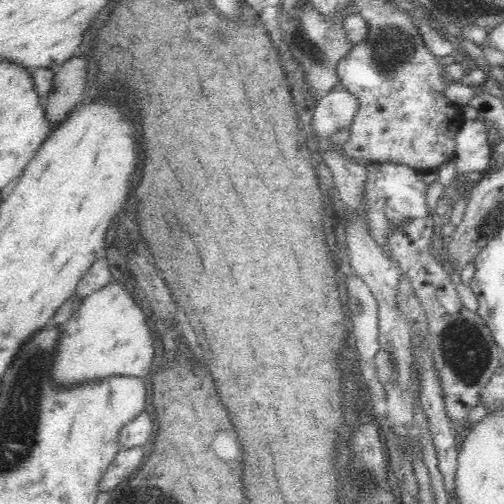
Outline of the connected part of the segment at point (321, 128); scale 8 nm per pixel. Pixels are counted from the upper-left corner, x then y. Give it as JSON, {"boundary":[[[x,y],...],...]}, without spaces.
{"boundary":[[[337,84],[308,109],[307,122],[317,134],[317,140],[328,142],[338,130],[346,130],[357,111],[357,98]]]}

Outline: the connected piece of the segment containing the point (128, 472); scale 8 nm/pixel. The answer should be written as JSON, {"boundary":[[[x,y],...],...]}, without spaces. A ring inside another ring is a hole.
{"boundary":[[[141,447],[121,449],[110,462],[108,470],[102,474],[98,489],[100,492],[114,490],[120,482],[127,480],[142,464],[144,452]]]}

